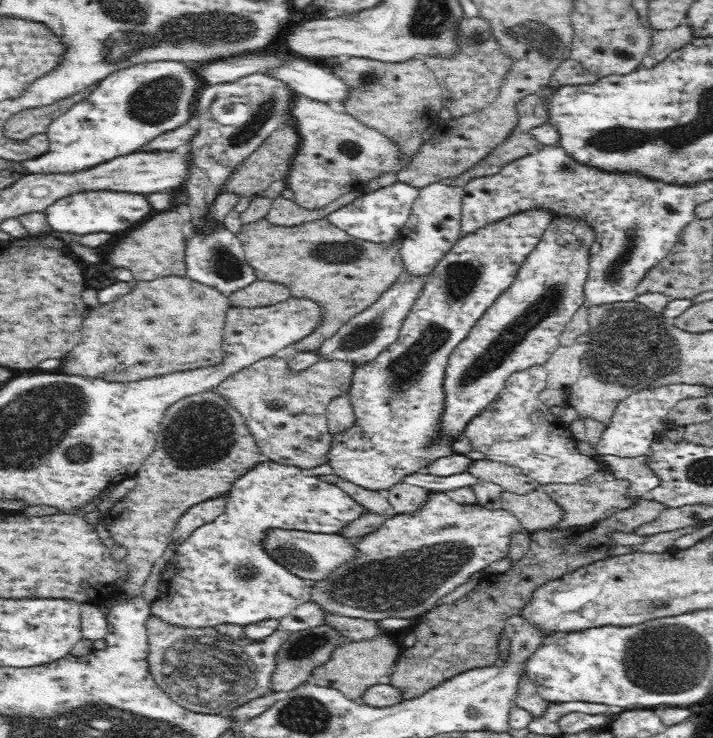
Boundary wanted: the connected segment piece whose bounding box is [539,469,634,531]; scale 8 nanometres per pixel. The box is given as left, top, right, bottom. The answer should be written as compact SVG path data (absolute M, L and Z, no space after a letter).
M608 469L599 470L594 476L575 485L541 485L539 489L548 494L553 502L556 502L562 513L560 522L556 522L553 527L546 528L548 531L590 525L608 518L620 510L632 507L634 504L624 495L628 490L628 482L616 480Z

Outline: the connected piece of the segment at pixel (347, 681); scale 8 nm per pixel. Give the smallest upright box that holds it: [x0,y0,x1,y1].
[309,633,400,701]

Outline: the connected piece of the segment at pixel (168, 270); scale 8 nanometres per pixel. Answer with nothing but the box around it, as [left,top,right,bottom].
[107,210,186,281]

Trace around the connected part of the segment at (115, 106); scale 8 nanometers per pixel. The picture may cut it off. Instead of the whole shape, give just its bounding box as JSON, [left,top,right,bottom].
[20,61,203,173]

